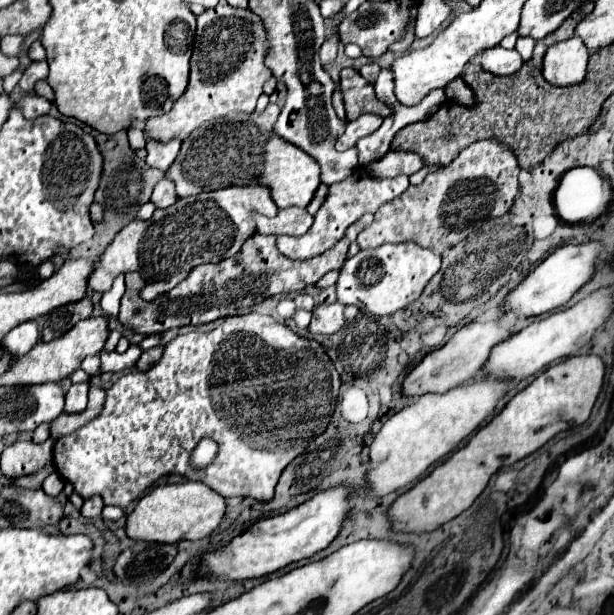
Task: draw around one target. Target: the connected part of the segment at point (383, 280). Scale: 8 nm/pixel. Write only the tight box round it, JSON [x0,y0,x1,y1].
[335,241,441,315]

